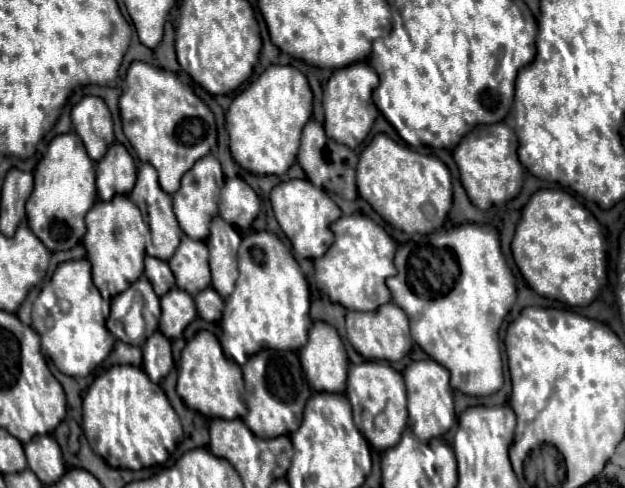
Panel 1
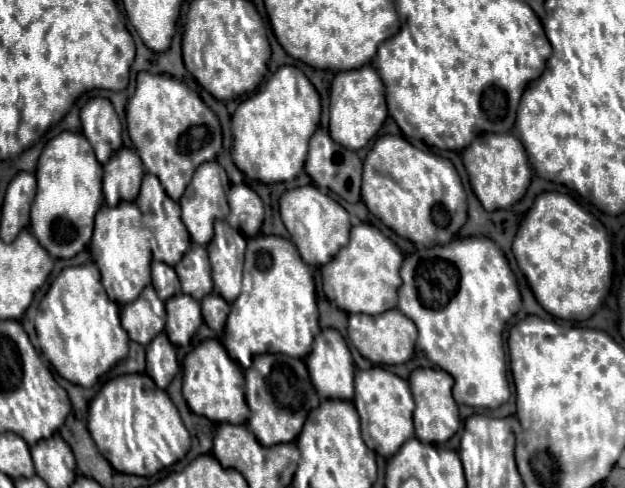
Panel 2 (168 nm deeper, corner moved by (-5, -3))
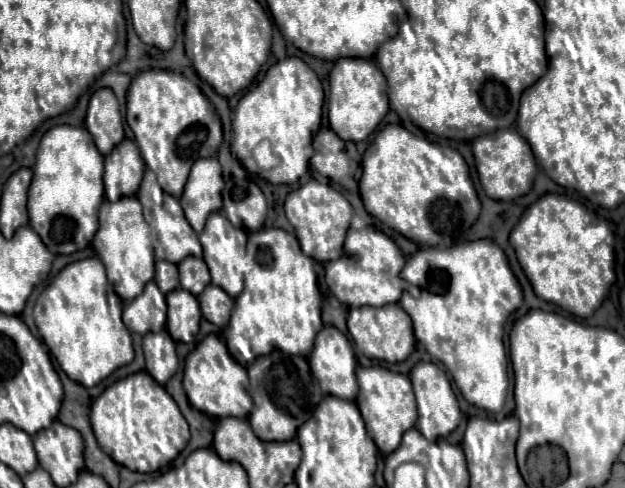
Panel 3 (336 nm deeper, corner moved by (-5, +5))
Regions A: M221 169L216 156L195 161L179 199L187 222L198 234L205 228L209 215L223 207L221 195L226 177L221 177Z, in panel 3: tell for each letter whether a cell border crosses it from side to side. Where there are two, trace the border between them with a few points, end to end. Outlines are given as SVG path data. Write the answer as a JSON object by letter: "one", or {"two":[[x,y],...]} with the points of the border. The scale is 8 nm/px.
{"A":"one"}

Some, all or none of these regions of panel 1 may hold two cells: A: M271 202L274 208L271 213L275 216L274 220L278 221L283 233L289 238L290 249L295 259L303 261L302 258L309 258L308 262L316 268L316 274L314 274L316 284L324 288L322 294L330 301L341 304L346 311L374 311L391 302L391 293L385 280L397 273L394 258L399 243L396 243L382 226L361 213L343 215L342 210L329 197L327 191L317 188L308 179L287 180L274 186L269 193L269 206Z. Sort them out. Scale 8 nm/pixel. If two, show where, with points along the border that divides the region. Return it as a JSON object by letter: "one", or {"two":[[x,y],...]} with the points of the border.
{"A":{"two":[[342,214],[332,225],[333,242],[323,254],[310,262]]}}

